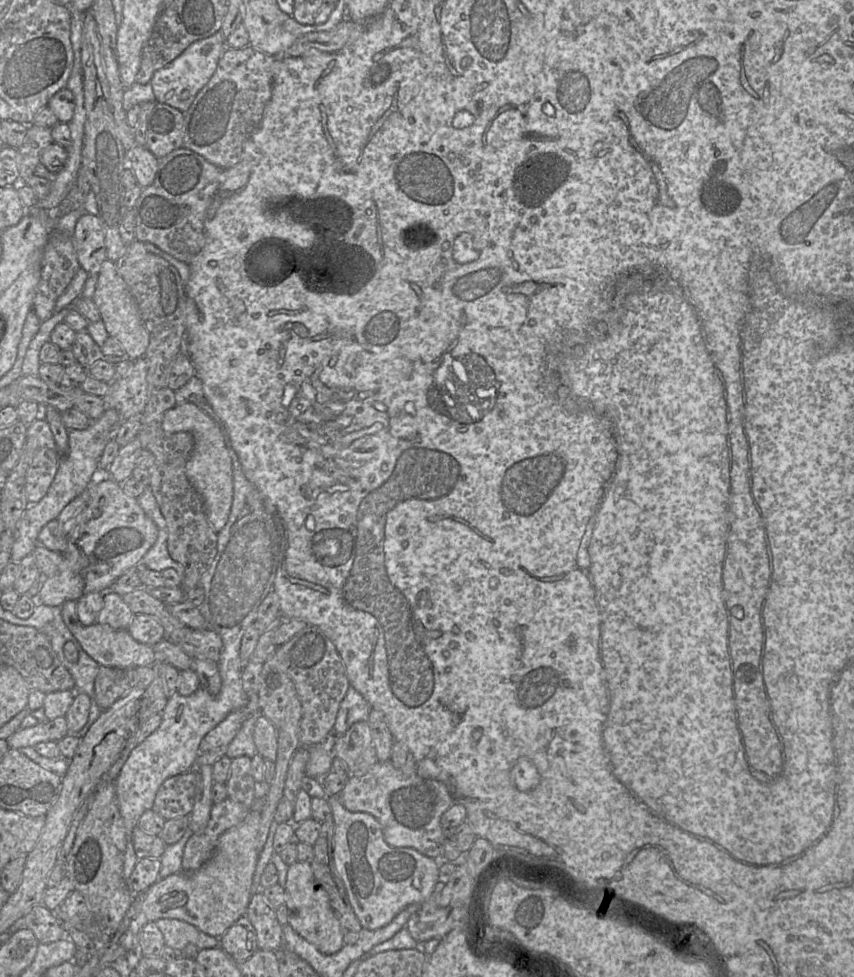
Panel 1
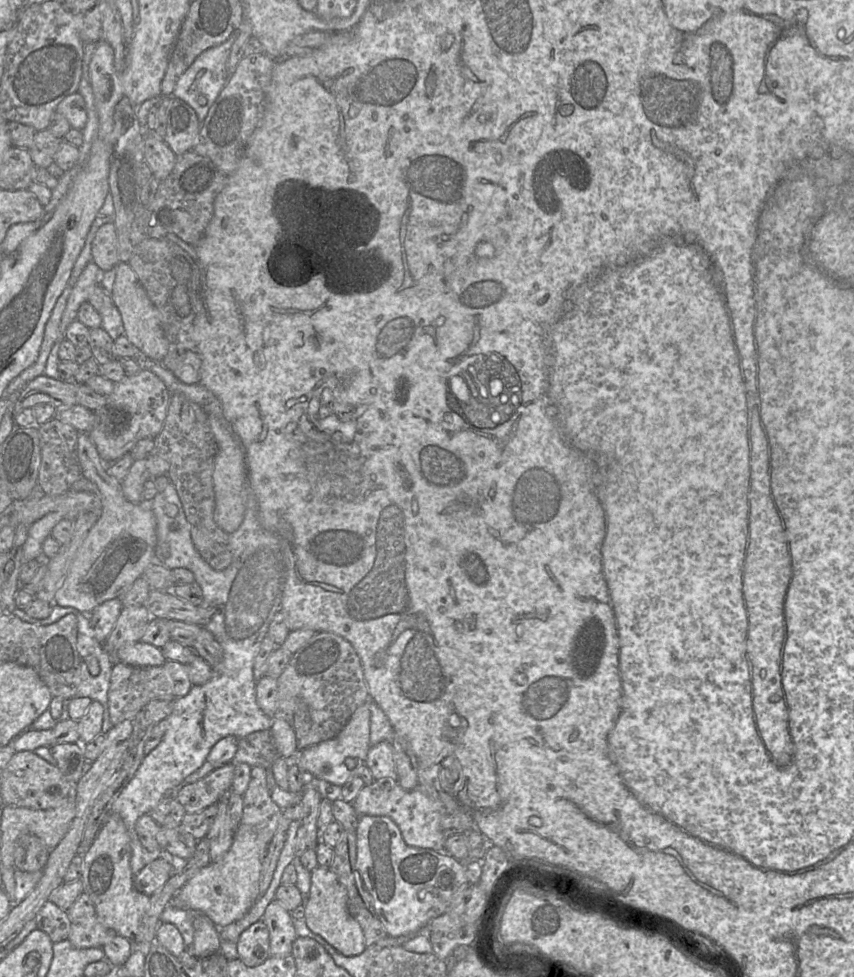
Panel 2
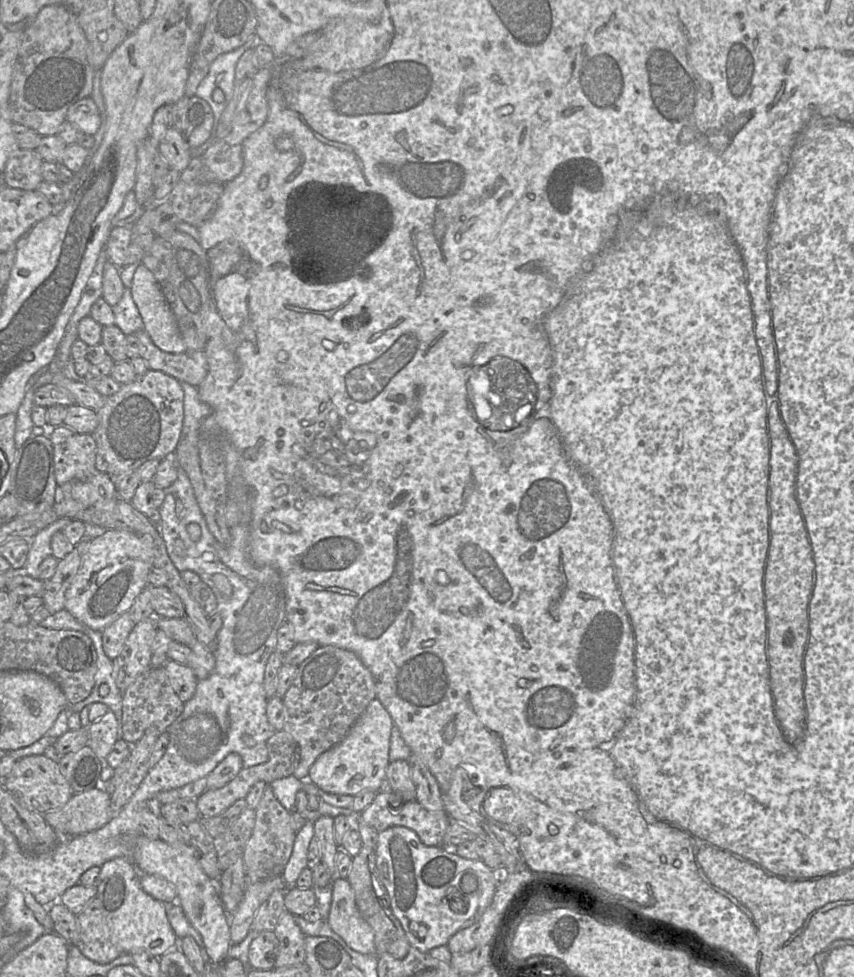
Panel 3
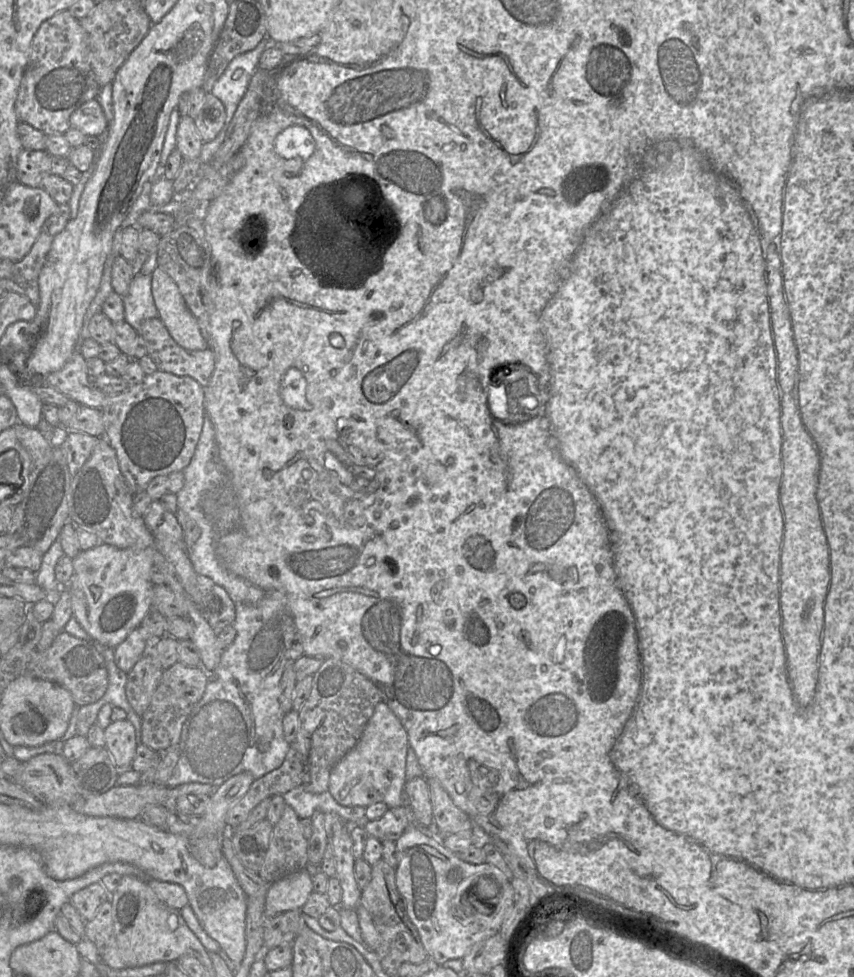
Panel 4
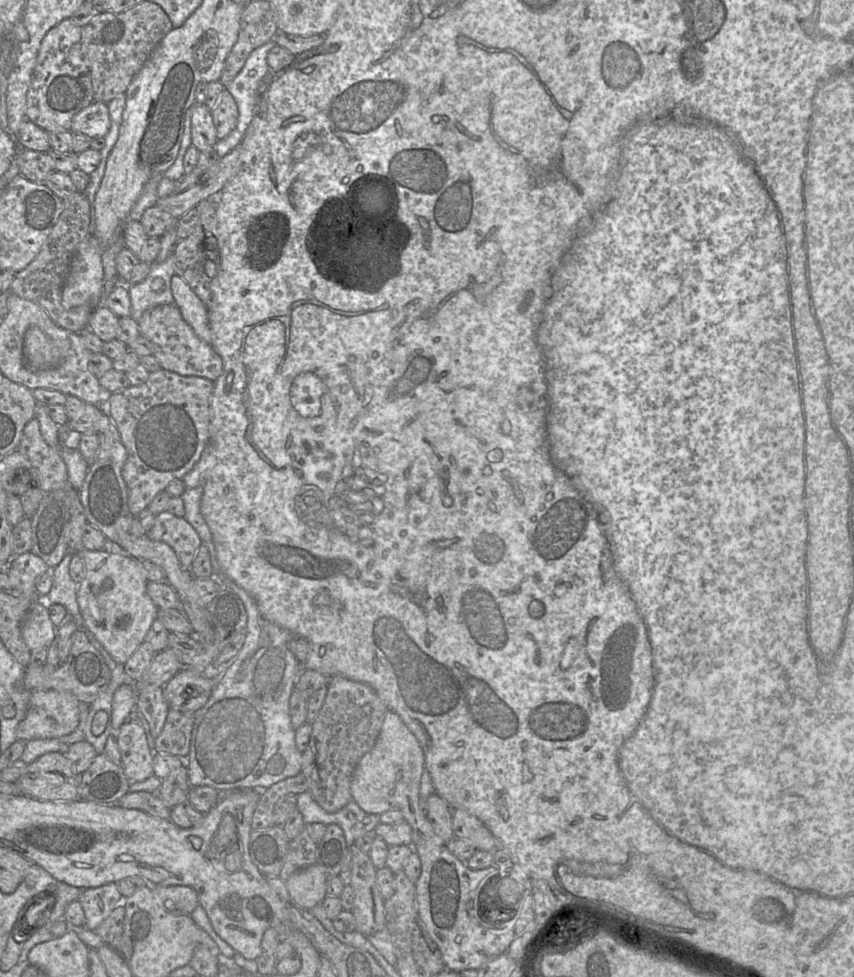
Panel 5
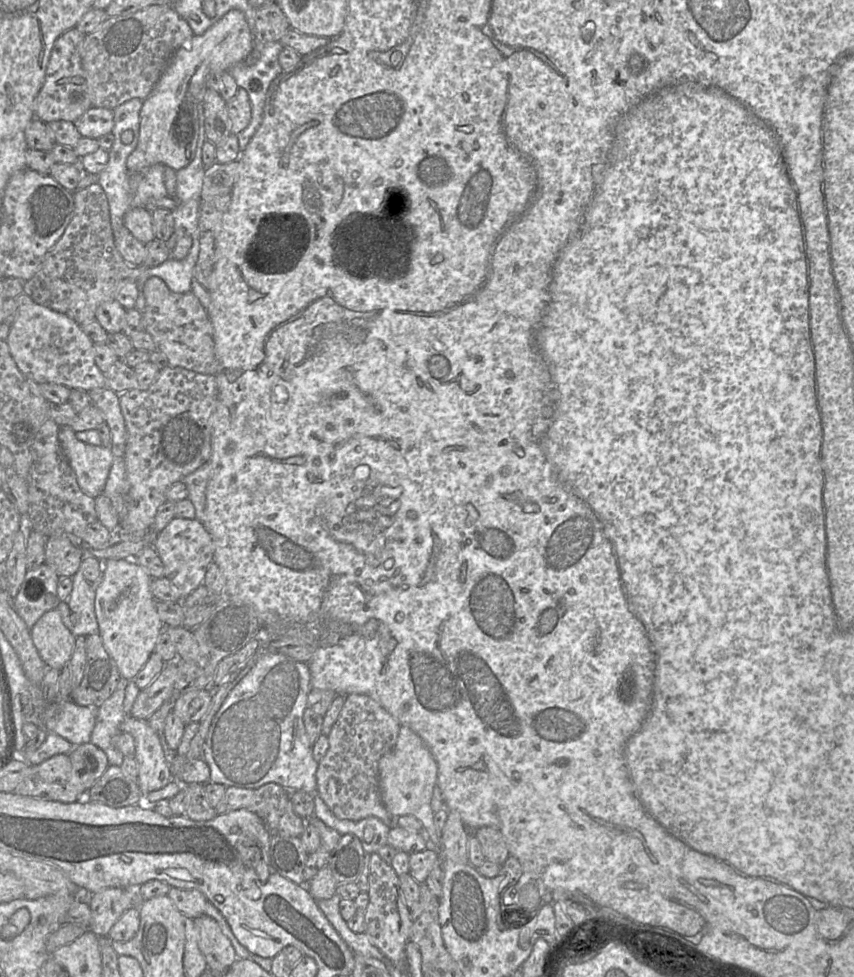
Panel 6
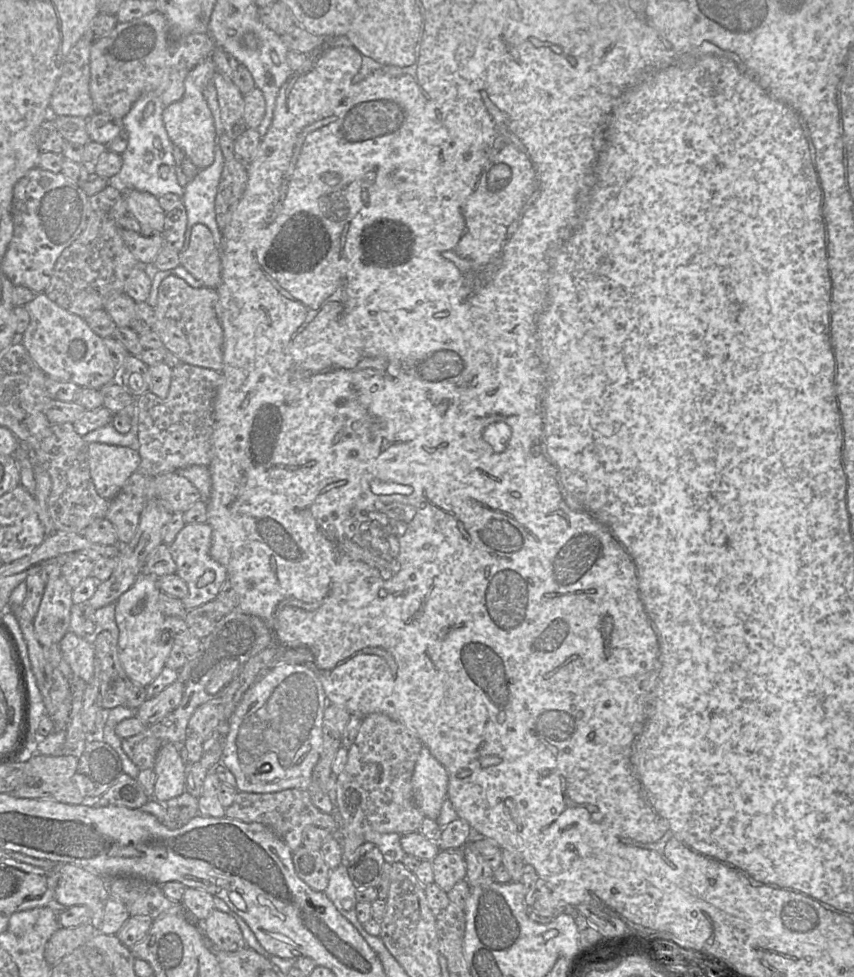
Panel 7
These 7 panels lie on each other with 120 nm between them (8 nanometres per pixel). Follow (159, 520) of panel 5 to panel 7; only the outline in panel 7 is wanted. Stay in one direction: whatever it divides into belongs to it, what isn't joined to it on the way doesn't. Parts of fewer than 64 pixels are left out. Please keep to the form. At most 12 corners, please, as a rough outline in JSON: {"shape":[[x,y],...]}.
{"shape":[[185,524],[169,545],[188,586],[187,611],[214,600],[228,578],[211,557],[209,524]]}

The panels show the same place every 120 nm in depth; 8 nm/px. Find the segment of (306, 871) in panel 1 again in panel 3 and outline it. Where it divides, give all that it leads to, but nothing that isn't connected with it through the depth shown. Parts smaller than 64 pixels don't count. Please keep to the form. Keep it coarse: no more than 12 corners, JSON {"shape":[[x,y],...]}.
{"shape":[[348,881],[329,887],[325,921],[349,948],[375,954]]}

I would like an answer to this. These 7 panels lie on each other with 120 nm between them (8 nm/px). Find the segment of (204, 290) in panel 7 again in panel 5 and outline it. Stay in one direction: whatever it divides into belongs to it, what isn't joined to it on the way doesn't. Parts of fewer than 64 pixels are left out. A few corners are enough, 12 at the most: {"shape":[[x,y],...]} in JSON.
{"shape":[[175,304],[138,321],[161,368],[215,382],[223,363]]}

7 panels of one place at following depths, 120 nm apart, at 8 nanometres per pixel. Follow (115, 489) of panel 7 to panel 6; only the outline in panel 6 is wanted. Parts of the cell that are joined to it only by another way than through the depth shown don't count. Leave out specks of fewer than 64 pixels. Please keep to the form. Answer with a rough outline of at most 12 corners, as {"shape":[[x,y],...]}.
{"shape":[[60,426],[59,442],[79,487],[103,493],[114,456],[110,447],[78,440]]}

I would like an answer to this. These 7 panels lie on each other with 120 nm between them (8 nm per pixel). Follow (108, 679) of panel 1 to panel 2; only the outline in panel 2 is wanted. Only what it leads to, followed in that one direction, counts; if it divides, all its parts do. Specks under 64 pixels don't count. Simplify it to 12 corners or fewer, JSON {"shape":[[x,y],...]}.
{"shape":[[115,661],[108,690],[111,727],[152,700],[174,702],[162,666]]}

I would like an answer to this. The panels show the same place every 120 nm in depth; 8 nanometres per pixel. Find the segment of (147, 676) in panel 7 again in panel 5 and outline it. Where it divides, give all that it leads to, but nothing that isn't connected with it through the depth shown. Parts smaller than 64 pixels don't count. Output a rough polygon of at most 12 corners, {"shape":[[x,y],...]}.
{"shape":[[82,549],[85,628],[124,665],[158,608],[143,562]]}

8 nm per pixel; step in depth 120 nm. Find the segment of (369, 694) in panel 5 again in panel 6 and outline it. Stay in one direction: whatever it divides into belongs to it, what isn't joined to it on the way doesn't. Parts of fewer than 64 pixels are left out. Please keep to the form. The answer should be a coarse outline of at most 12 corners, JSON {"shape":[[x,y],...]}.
{"shape":[[344,695],[316,771],[337,818],[396,817],[378,762],[399,722],[370,695]]}

